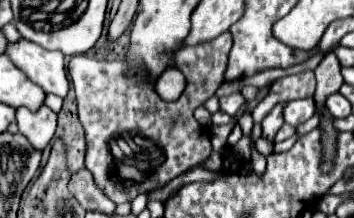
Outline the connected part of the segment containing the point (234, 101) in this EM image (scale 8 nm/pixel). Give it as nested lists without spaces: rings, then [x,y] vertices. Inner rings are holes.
[[[234,93],[234,95],[228,95],[228,97],[220,97],[220,111],[228,113],[228,115],[236,115],[238,109],[242,107],[244,103],[244,97],[240,93]]]

